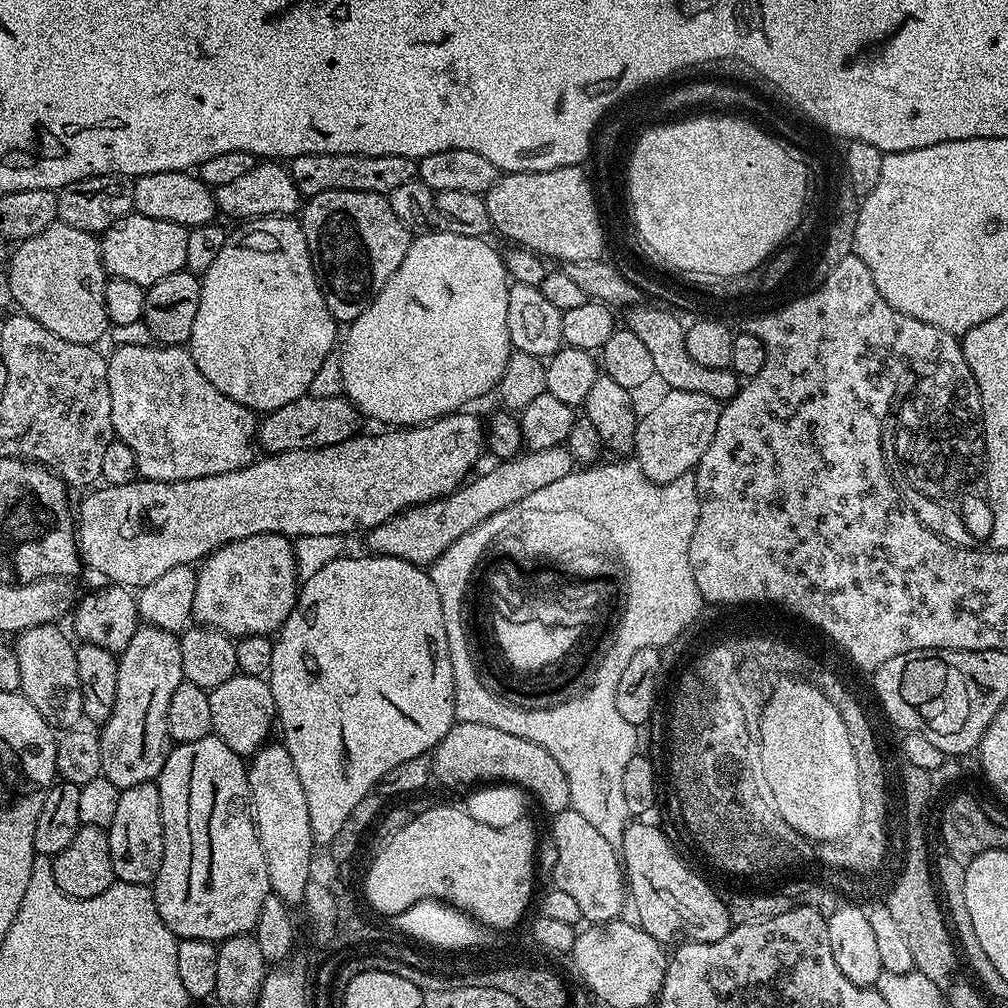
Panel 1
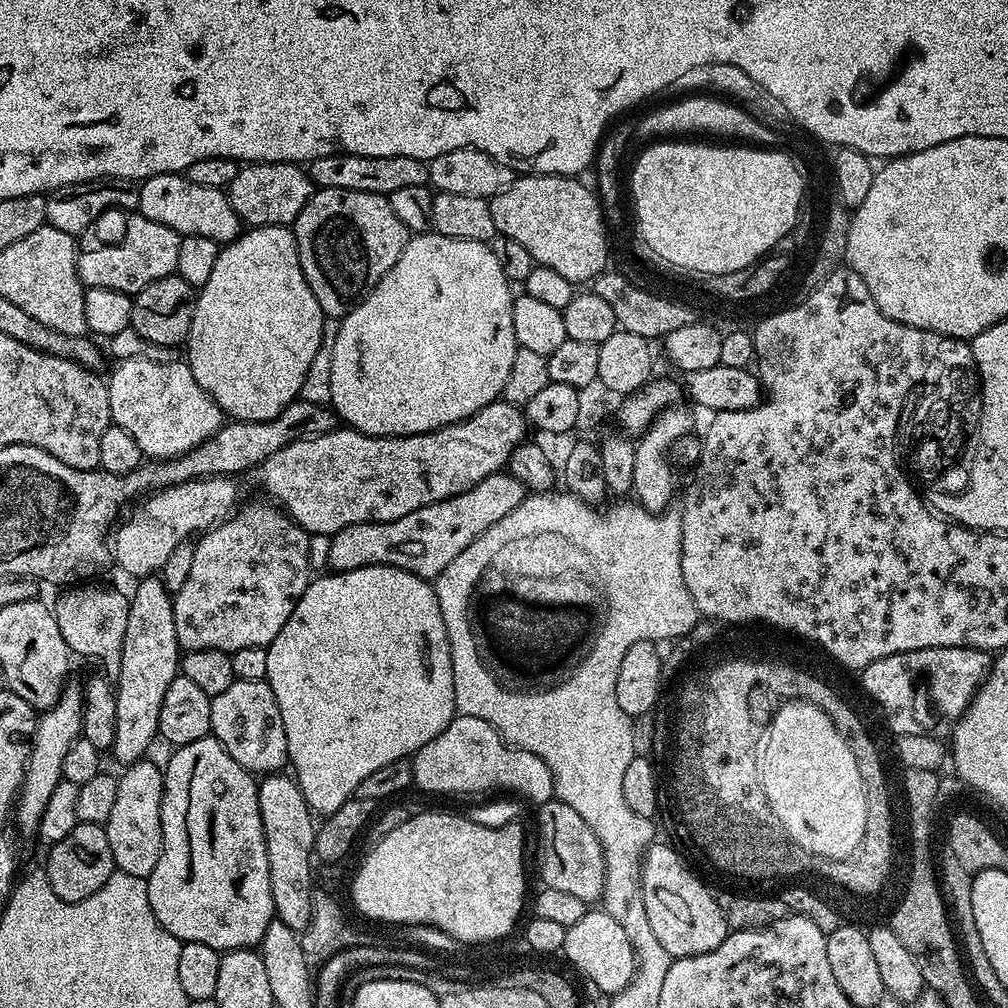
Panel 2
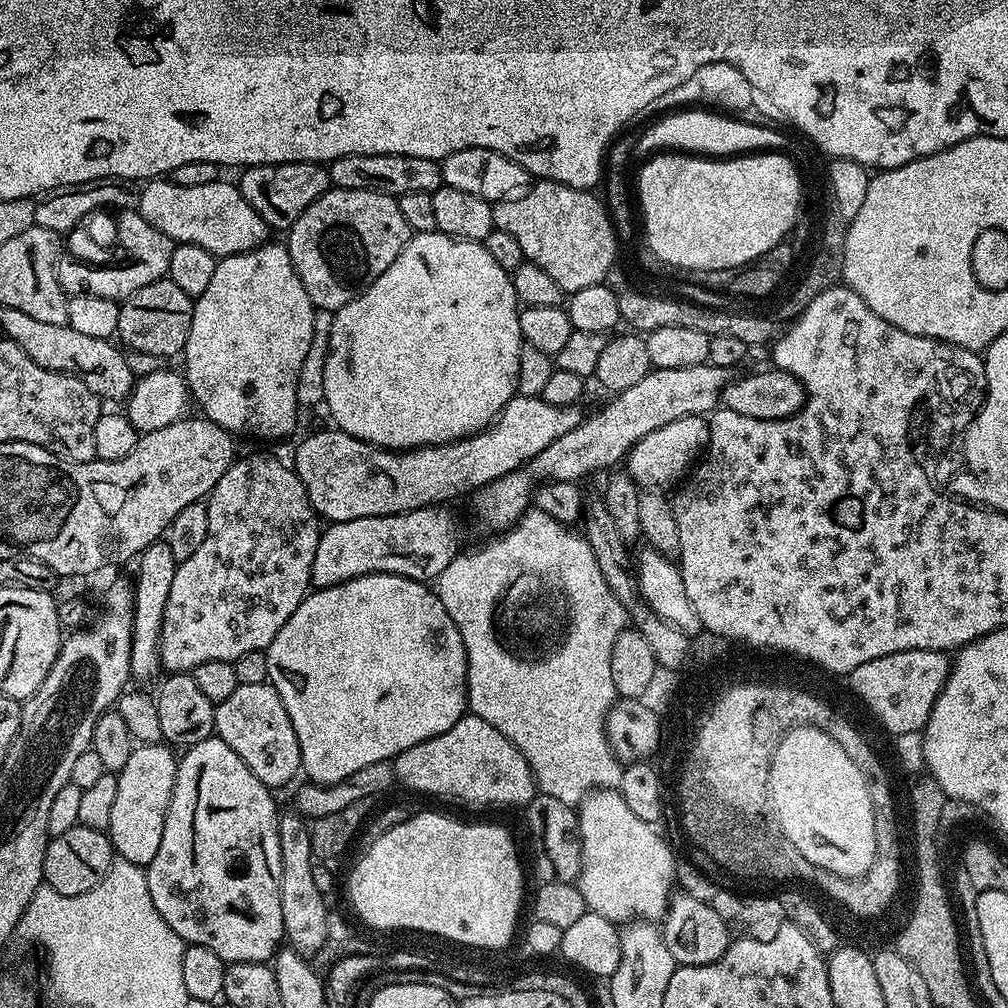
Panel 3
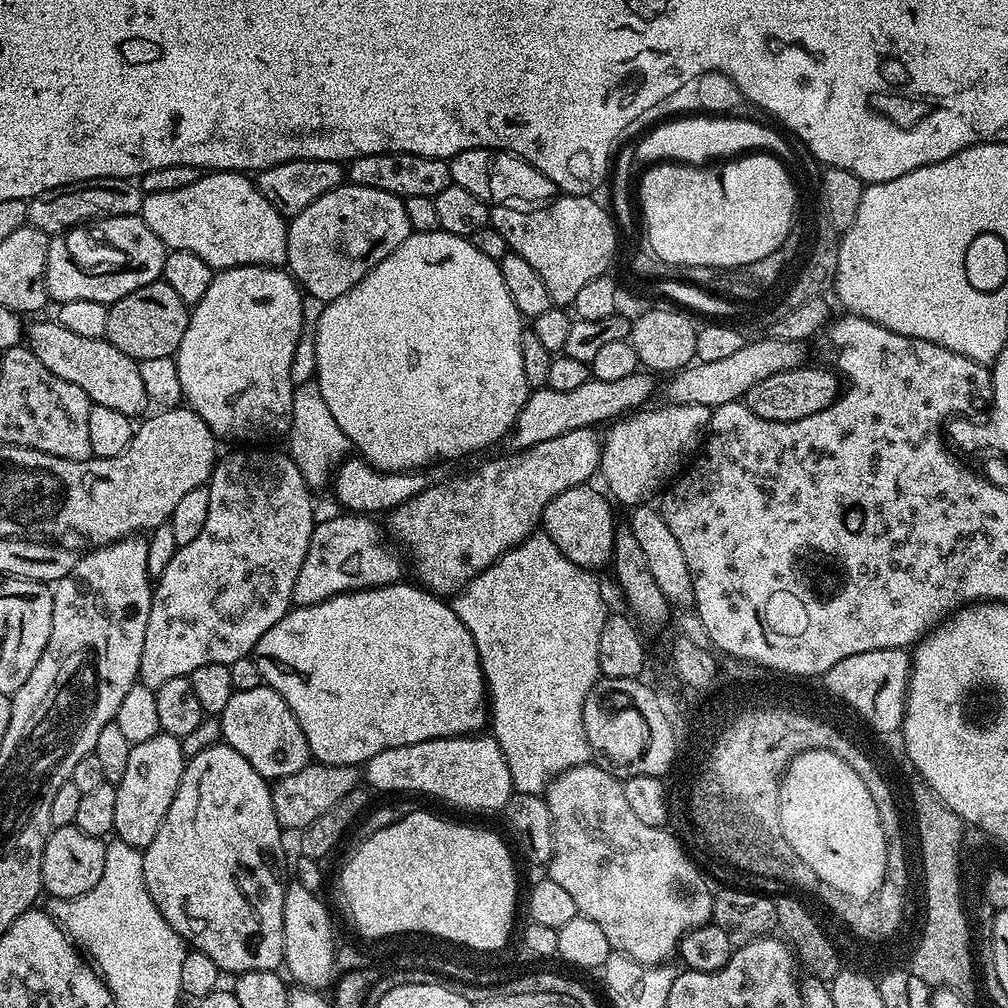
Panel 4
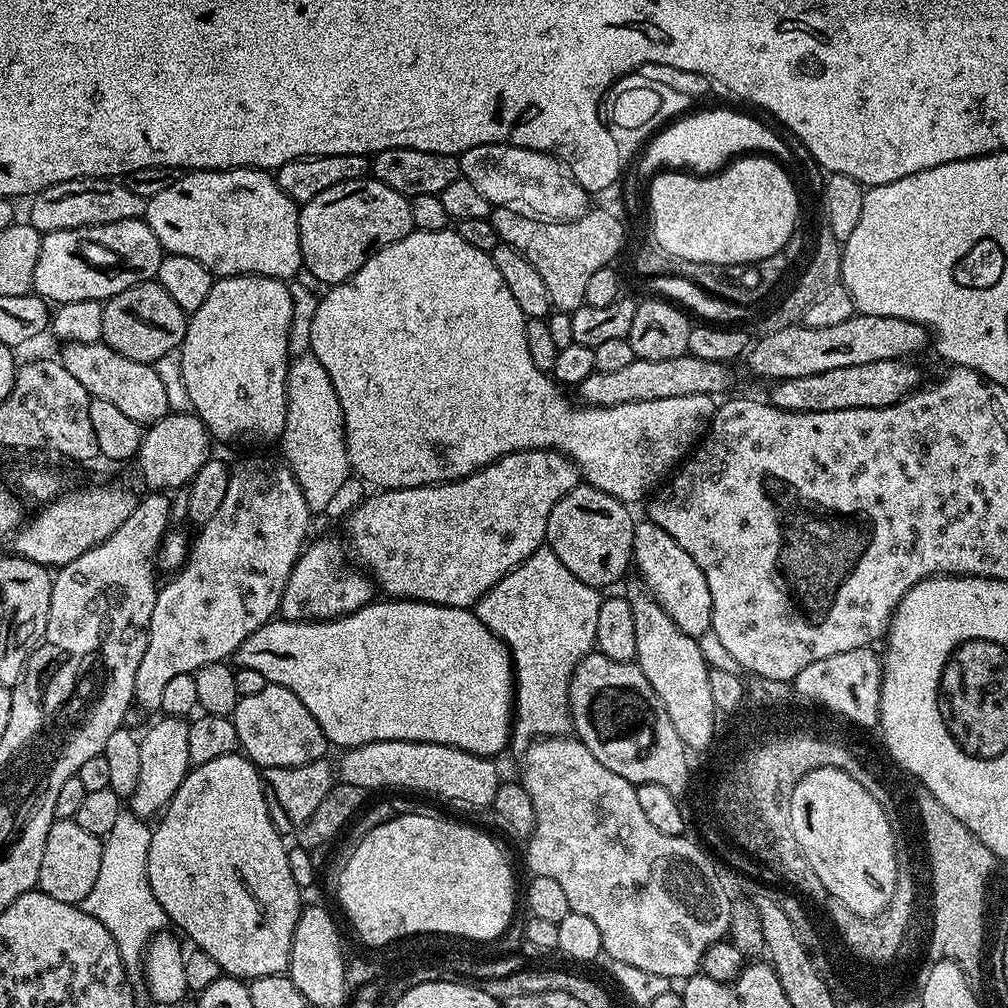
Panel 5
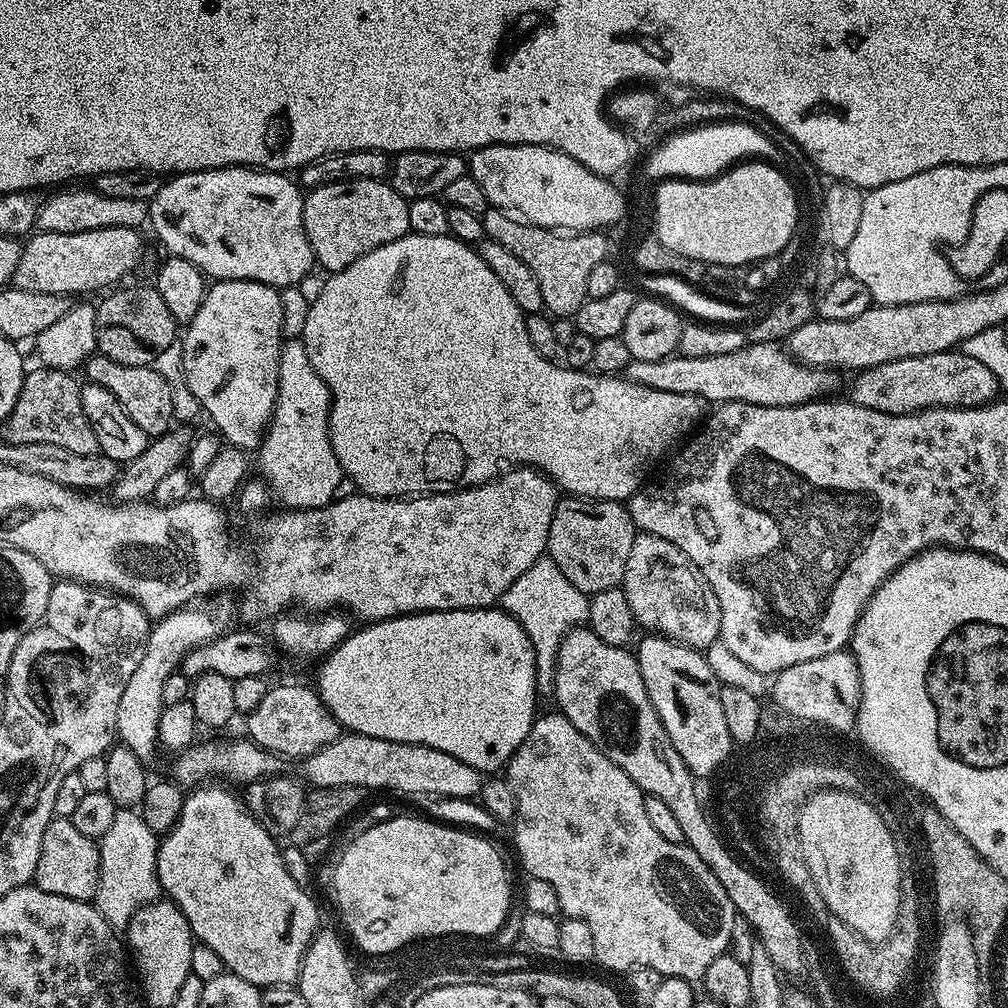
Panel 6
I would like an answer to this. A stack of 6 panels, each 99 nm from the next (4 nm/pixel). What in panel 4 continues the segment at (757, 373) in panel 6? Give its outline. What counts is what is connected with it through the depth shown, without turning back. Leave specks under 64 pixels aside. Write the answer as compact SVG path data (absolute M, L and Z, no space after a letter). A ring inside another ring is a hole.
M637 370L634 374L626 374L626 378L616 379L615 382L590 378L575 390L554 390L547 386L537 388L529 395L524 409L518 414L516 426L510 433L513 444L511 447L516 450L529 448L538 442L550 442L550 438L558 438L570 430L595 429L596 424L607 425L615 422L633 410L643 409L651 401L648 399L656 392L656 380L653 373Z

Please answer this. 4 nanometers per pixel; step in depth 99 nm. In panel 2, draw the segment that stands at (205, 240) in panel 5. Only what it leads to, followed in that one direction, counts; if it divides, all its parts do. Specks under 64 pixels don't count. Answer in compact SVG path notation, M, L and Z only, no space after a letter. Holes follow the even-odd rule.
M174 172L151 176L139 185L139 189L139 215L154 222L162 222L162 226L170 226L170 230L180 233L181 236L202 234L202 238L214 238L223 246L229 240L235 240L242 231L240 215L230 206L225 189L198 186L190 182L187 175Z

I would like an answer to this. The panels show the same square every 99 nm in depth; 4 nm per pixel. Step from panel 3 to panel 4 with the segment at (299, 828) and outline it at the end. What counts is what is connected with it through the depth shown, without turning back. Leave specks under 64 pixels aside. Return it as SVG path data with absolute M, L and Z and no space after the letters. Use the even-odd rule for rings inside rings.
M292 882L284 890L284 909L282 910L282 946L284 947L283 967L288 968L287 975L296 979L295 983L302 988L324 990L324 980L332 969L332 944L338 939L337 933L332 932L332 916L321 897L315 892L306 890L306 886Z

